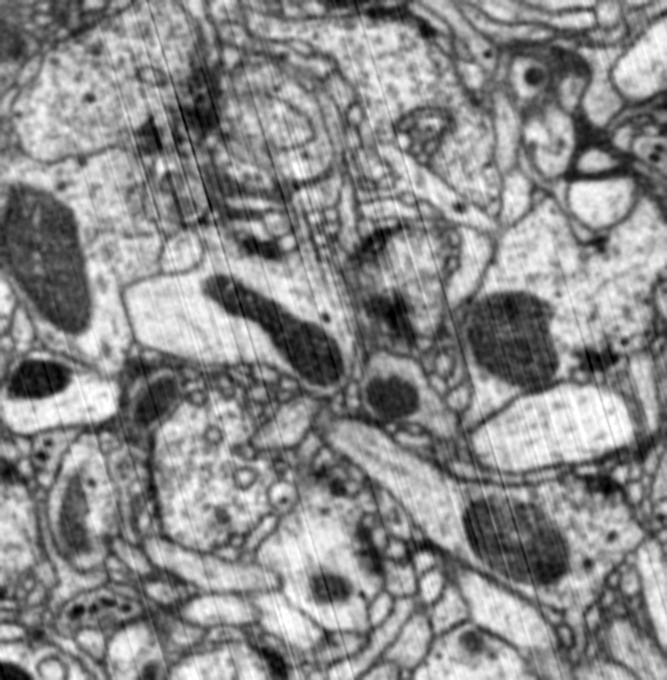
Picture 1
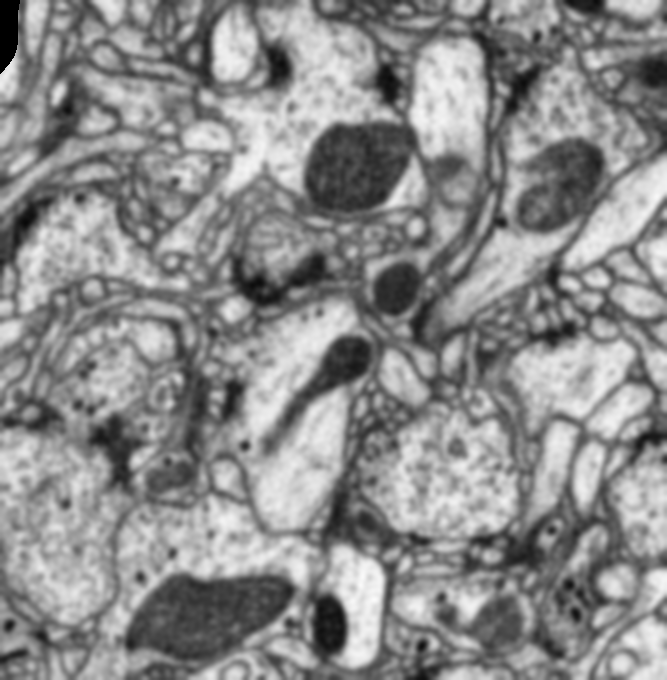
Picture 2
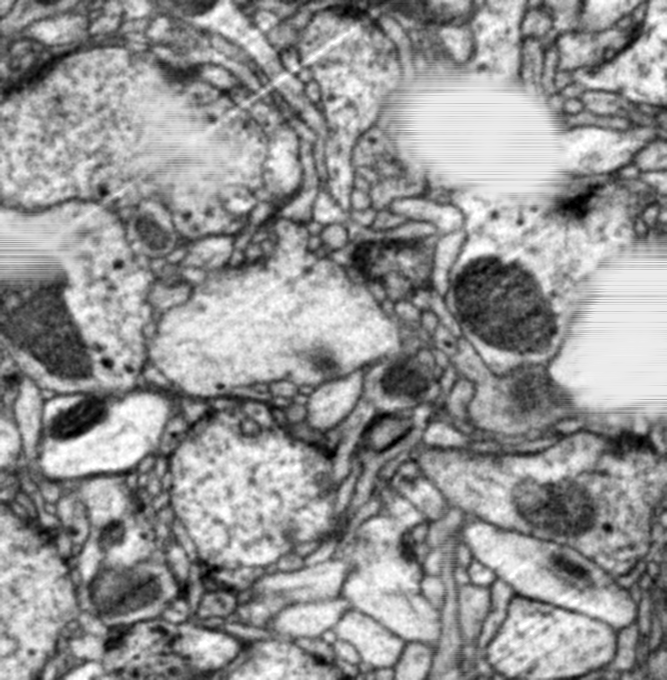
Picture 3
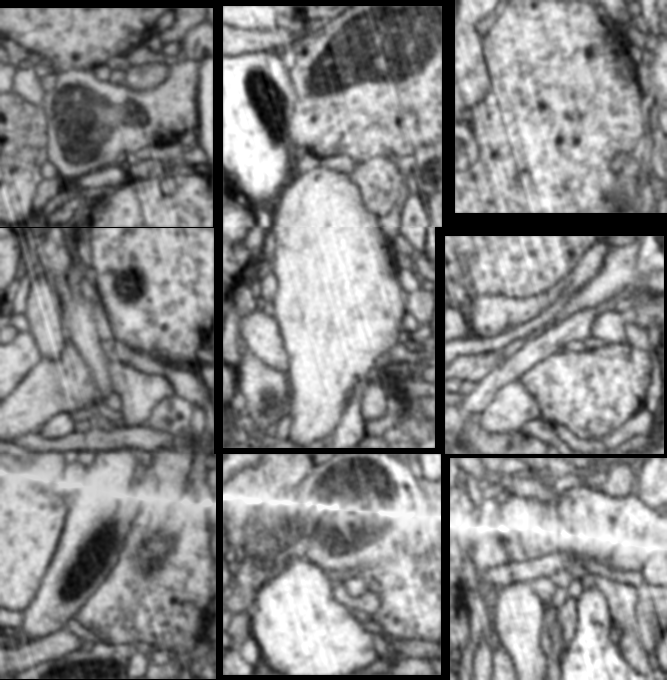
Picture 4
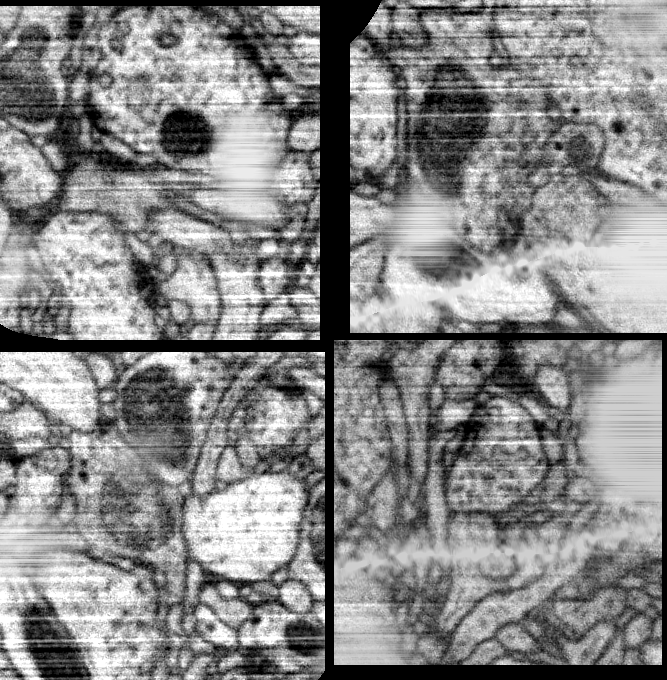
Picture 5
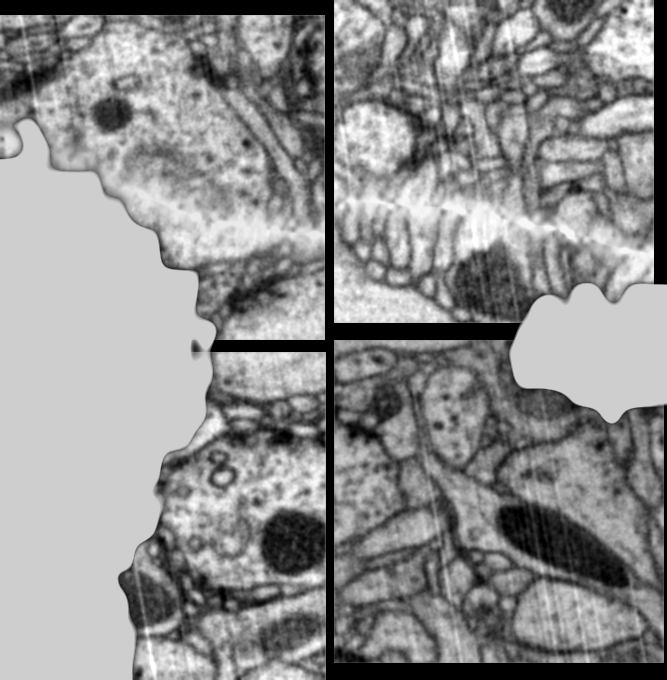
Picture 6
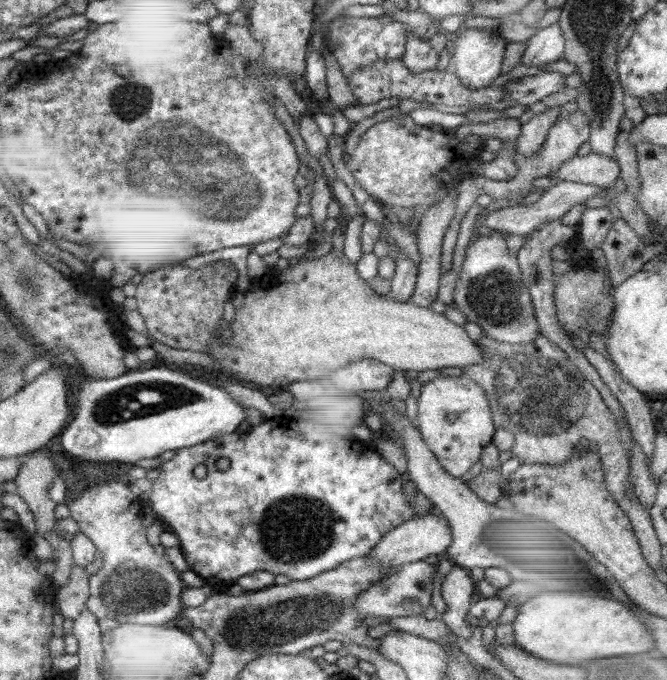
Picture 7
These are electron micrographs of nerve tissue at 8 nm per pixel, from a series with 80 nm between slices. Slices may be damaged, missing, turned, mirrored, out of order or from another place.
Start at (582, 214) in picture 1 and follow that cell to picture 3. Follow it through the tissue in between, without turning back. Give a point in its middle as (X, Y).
(586, 151)

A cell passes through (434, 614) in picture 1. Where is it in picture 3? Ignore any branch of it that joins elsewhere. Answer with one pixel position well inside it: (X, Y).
(501, 595)

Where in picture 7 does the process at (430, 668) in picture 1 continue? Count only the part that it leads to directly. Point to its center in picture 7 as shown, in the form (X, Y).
(561, 627)

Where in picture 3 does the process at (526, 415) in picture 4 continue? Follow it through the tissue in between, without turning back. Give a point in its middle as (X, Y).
(374, 142)

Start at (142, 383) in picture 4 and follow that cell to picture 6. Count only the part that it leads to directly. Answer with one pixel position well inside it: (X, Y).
(417, 488)

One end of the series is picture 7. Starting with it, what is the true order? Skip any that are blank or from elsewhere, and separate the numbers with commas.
7, 6, 5, 4, 3, 2, 1

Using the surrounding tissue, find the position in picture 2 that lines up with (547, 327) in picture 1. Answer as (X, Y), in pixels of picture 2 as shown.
(351, 127)

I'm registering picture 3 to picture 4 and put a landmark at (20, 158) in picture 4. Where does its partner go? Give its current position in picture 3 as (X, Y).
(165, 647)

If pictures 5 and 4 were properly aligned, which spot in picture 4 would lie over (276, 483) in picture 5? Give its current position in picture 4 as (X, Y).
(367, 640)

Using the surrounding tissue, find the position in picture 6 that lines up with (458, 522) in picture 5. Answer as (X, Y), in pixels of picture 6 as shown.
(341, 121)

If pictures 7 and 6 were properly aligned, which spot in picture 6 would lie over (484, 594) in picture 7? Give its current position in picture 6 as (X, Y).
(488, 578)

